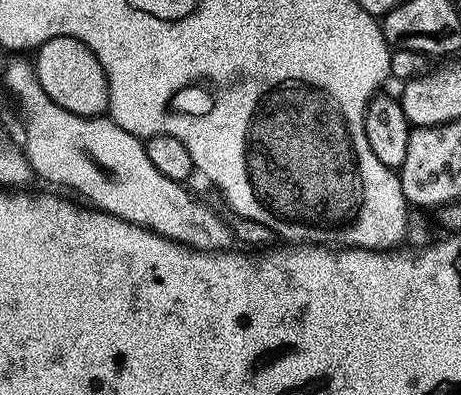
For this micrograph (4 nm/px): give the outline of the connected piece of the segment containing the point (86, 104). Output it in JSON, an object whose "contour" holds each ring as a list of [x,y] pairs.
{"contour":[[[56,37],[47,39],[35,50],[37,78],[45,94],[63,111],[71,111],[80,117],[100,117],[109,107],[107,75],[95,59],[95,55],[79,39]]]}

